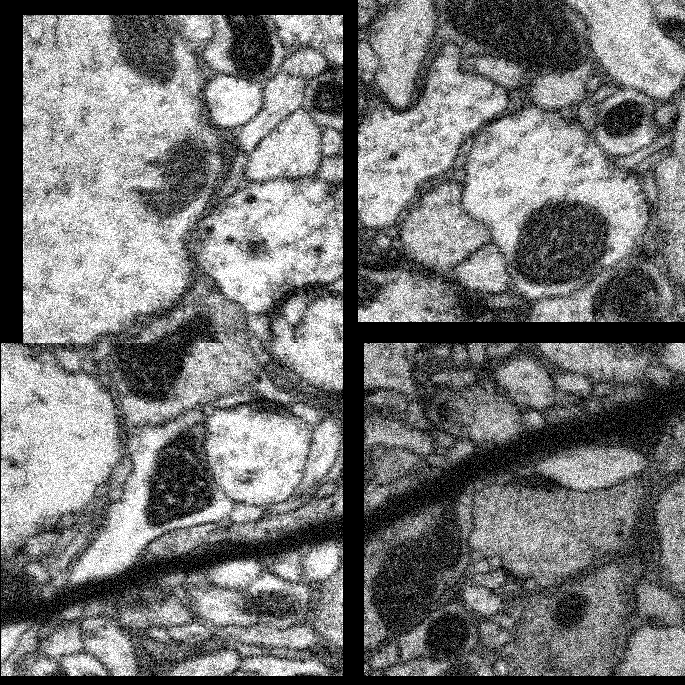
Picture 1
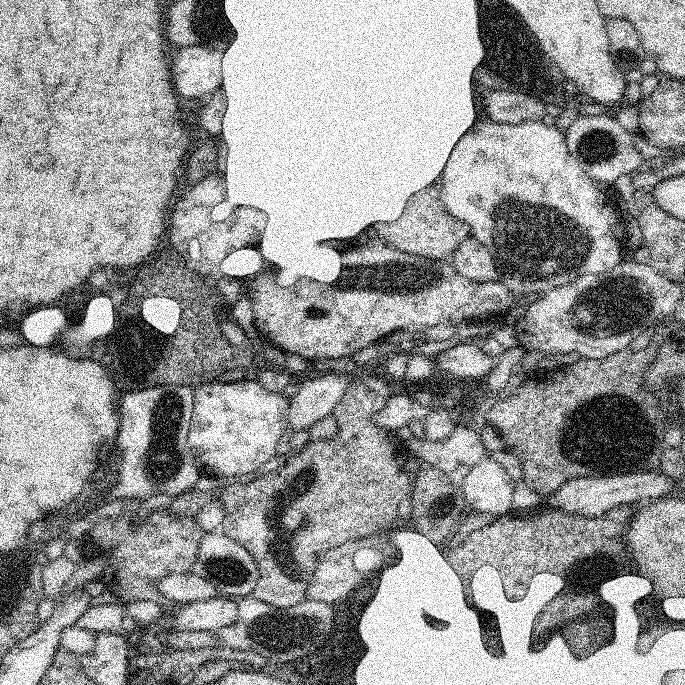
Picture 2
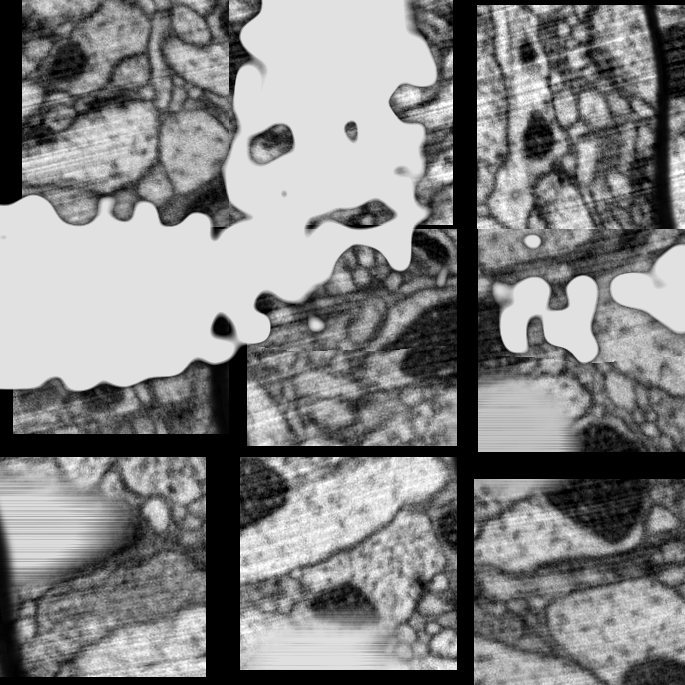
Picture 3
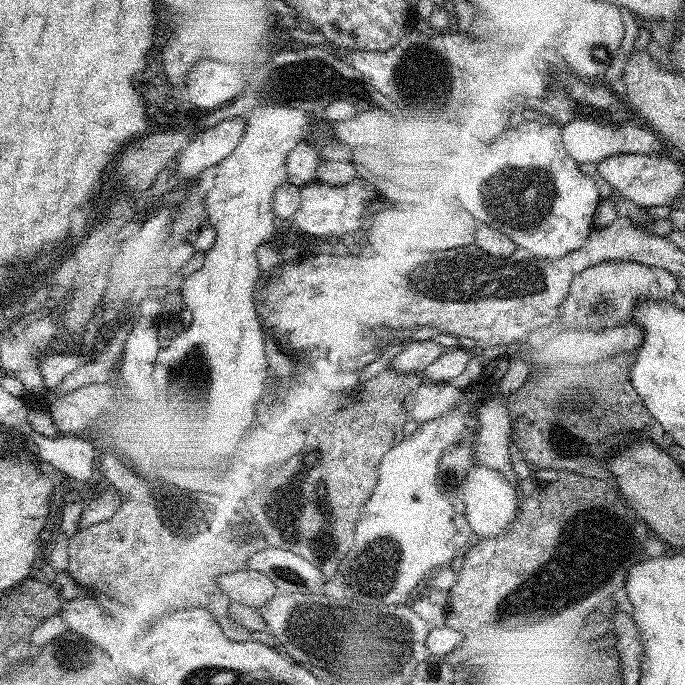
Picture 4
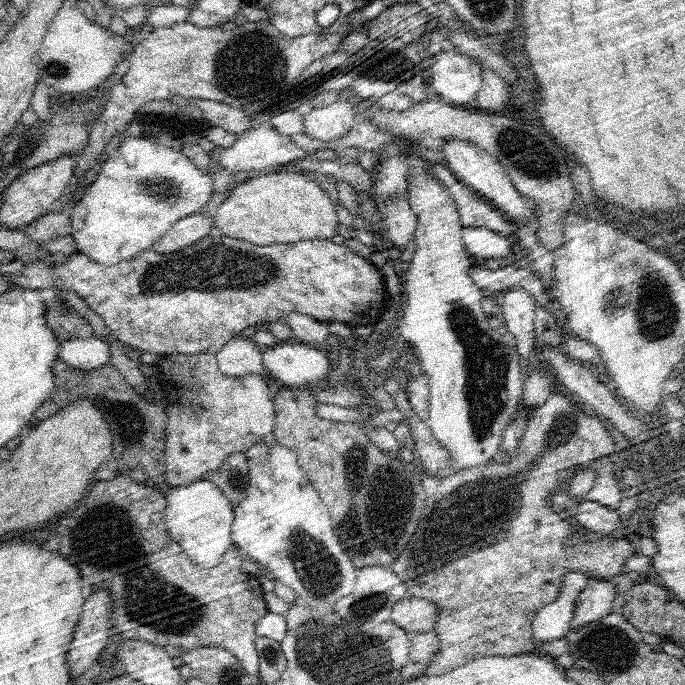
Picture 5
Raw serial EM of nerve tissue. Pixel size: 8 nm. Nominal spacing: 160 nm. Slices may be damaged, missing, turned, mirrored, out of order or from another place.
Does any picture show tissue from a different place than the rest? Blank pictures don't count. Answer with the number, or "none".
3

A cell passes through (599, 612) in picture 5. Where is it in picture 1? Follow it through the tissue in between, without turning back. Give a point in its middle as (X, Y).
(107, 642)

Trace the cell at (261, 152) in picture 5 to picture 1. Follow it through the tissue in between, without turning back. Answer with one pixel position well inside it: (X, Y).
(561, 215)

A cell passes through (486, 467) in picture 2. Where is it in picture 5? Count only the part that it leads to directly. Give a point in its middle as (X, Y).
(199, 517)

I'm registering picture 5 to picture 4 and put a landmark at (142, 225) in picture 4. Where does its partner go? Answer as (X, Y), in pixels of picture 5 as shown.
(523, 222)

